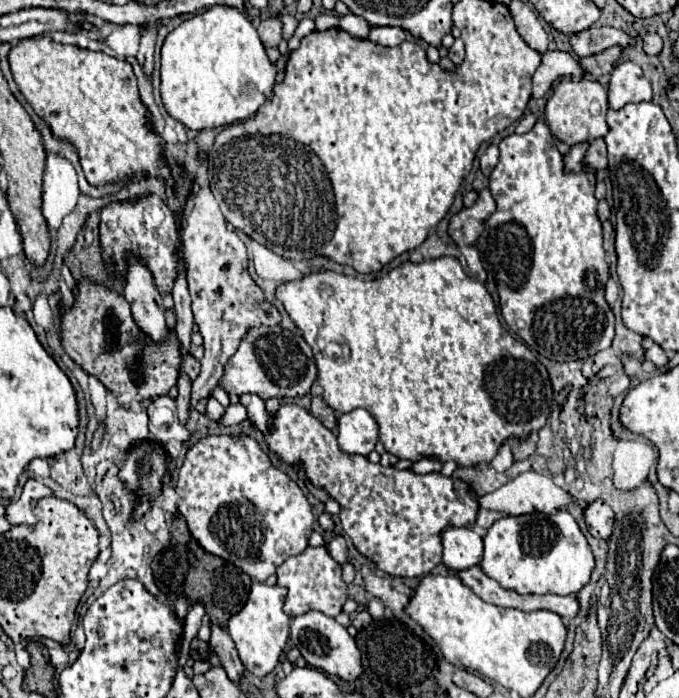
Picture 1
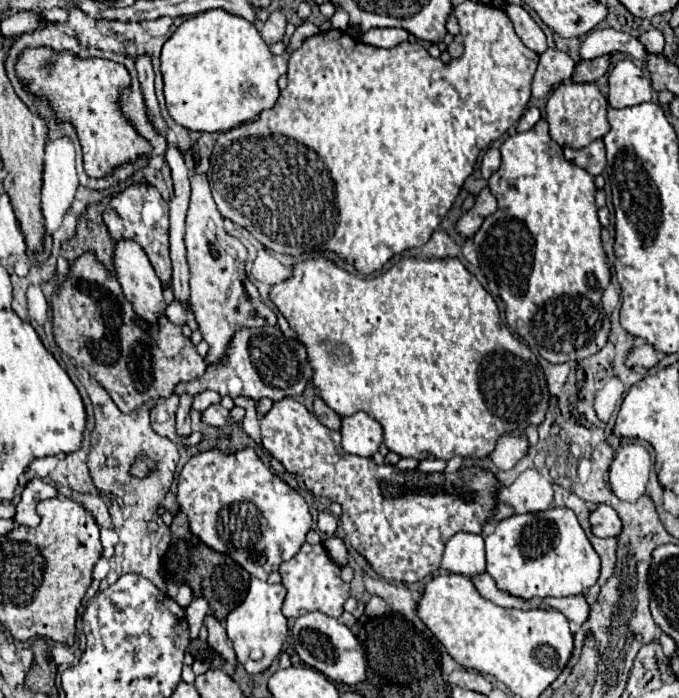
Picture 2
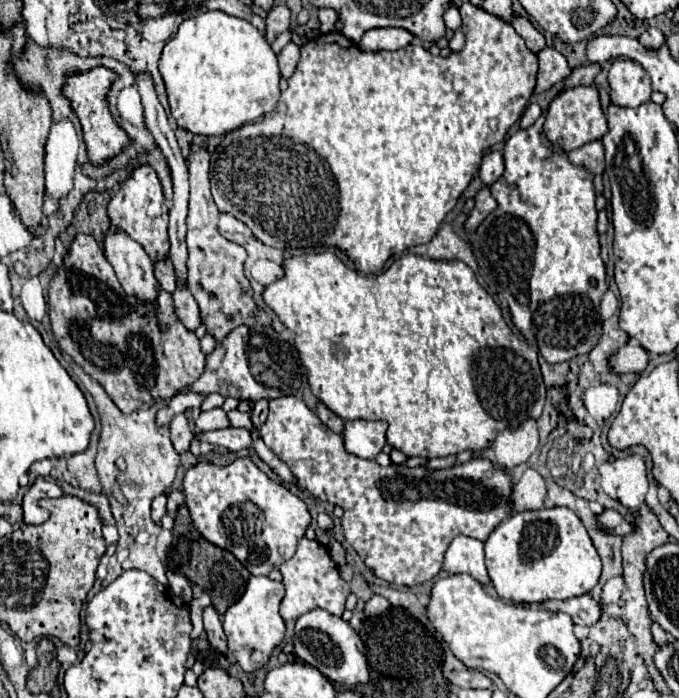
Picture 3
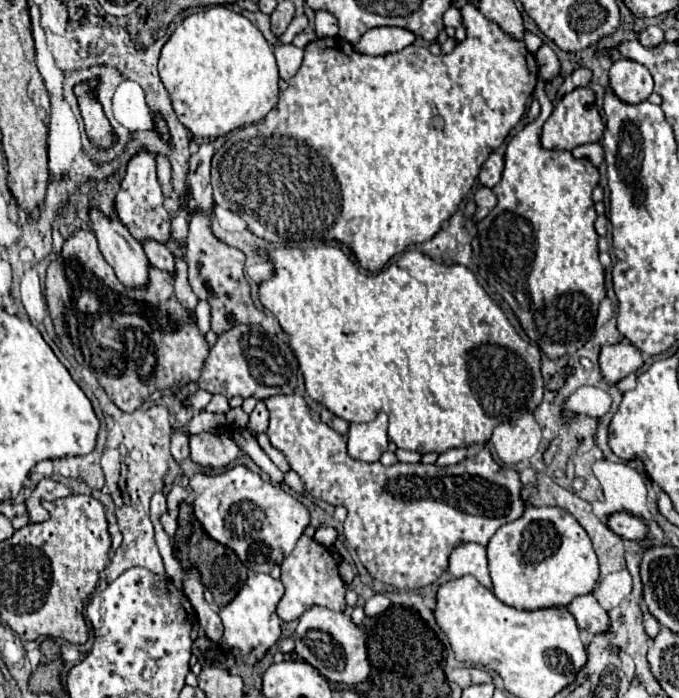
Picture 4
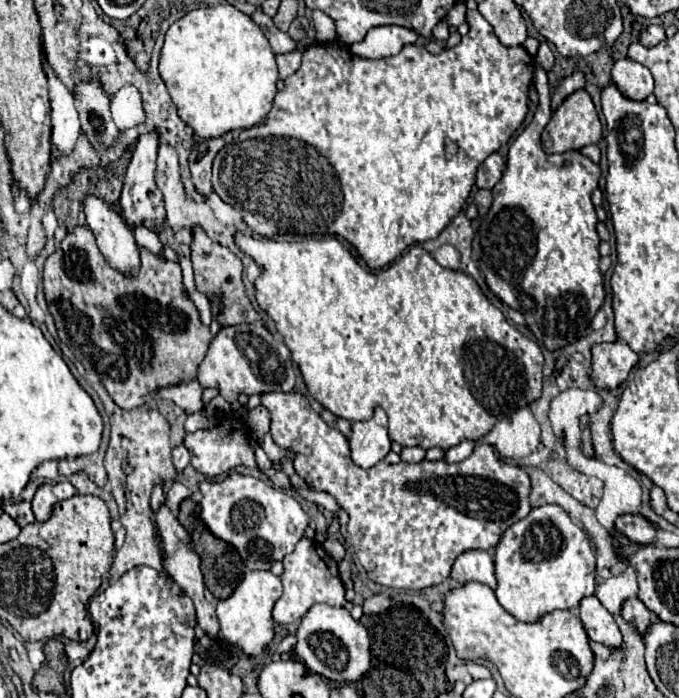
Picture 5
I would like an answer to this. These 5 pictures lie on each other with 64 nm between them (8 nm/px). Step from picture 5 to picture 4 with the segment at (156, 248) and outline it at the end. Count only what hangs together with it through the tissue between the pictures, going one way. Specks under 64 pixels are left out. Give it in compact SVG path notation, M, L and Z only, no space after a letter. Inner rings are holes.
M146 240L144 250L146 250L146 256L154 268L164 270L170 276L174 276L174 268L176 268L174 266L174 254L164 244L158 244L154 240Z

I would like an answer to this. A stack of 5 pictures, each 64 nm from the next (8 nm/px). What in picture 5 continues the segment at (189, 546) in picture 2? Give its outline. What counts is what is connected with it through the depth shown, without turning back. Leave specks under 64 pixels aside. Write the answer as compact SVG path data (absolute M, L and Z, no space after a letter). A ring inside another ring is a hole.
M190 498L180 504L178 520L186 528L186 532L190 534L190 540L194 544L194 552L200 556L200 568L202 568L202 574L204 574L206 588L216 596L216 600L228 598L234 592L234 588L240 584L242 576L244 576L244 564L242 564L238 552L236 552L236 548L232 548L230 544L226 544L224 540L220 540L220 538L212 536L212 532L208 532L208 528L200 520L198 504L192 502Z

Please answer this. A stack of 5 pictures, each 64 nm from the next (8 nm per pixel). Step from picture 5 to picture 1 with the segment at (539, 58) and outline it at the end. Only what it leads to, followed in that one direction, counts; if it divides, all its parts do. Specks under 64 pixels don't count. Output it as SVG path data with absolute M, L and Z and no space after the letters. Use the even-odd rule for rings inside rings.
M544 52L542 54L542 64L538 66L536 74L534 74L534 88L532 88L532 98L542 98L554 80L558 80L558 76L576 76L578 80L584 78L588 72L580 66L580 62L576 58L572 58L568 52Z

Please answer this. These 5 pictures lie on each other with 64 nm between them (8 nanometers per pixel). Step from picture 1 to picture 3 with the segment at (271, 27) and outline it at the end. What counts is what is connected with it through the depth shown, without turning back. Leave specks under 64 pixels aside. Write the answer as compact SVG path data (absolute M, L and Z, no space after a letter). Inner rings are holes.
M274 6L266 18L266 32L264 32L266 42L272 44L276 36L286 32L288 28L290 28L290 10L286 6Z

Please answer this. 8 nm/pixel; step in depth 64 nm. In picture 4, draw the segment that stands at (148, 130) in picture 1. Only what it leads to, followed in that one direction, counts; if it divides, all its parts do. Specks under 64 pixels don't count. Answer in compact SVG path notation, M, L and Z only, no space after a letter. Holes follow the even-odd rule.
M96 78L80 82L74 86L74 94L76 94L78 104L80 104L80 114L84 118L88 140L96 148L106 150L116 142L116 136L114 136L112 126L110 126L110 122L102 110L102 104L96 100L96 94L94 94L96 86L98 86Z

